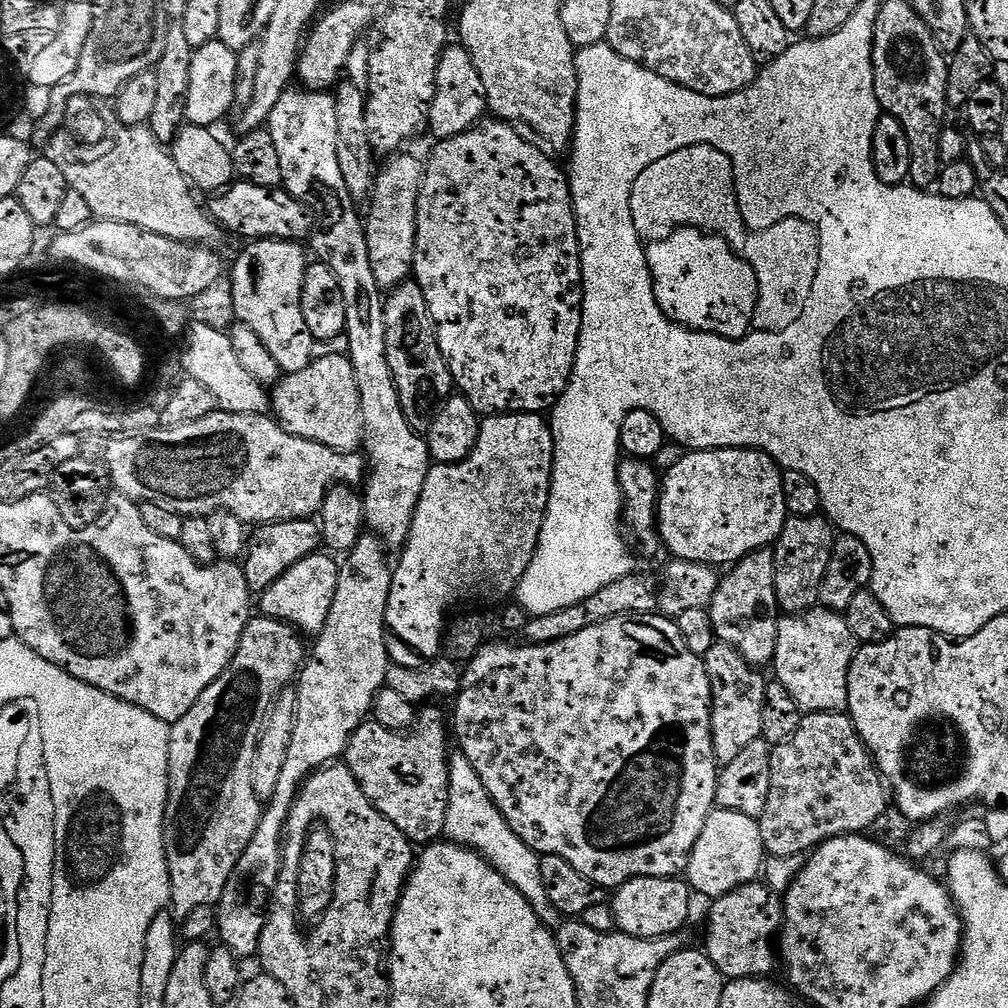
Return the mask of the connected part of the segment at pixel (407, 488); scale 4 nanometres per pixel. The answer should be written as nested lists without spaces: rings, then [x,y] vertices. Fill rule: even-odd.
[[[331,91],[315,92],[313,96],[288,96],[284,92],[282,98],[278,98],[278,106],[274,106],[274,114],[270,114],[266,127],[274,138],[278,158],[282,161],[284,191],[302,201],[307,201],[308,196],[317,196],[322,203],[333,208],[332,216],[336,220],[330,221],[328,230],[323,233],[317,231],[311,237],[310,245],[318,255],[315,257],[338,278],[342,298],[346,302],[346,352],[358,382],[364,423],[362,452],[370,465],[362,488],[364,522],[367,531],[377,537],[381,544],[389,549],[400,550],[408,541],[412,529],[416,513],[415,499],[422,486],[426,486],[426,474],[430,467],[428,442],[406,422],[406,414],[400,405],[398,390],[394,386],[386,358],[385,297],[378,282],[374,282],[364,224],[354,212],[356,204],[352,201],[350,191],[346,190],[345,179],[338,166],[335,104],[336,98]],[[339,232],[356,234],[356,238],[345,238]]]

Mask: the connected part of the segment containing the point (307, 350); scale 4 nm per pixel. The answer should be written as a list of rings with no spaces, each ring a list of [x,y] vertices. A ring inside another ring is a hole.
[[[251,241],[237,258],[230,284],[233,290],[234,317],[259,336],[266,350],[276,360],[281,373],[304,370],[314,358],[313,340],[302,315],[301,292],[308,258],[297,241]]]

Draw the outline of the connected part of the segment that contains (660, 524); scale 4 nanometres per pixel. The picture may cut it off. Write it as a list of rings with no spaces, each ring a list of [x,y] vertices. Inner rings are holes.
[[[717,446],[707,450],[688,450],[683,453],[685,456],[669,470],[663,473],[662,483],[660,485],[660,499],[656,506],[656,527],[660,537],[661,545],[666,549],[668,547],[669,557],[677,561],[688,561],[690,563],[707,564],[711,566],[731,566],[736,564],[742,558],[746,558],[751,552],[758,551],[759,548],[767,548],[775,545],[776,540],[782,534],[784,524],[787,522],[788,507],[784,497],[784,477],[782,469],[776,461],[765,454],[757,452],[754,448],[726,448]]]

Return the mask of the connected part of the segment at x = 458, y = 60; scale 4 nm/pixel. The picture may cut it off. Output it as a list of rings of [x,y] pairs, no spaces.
[[[459,42],[449,43],[438,62],[434,102],[430,106],[427,131],[433,132],[437,141],[449,140],[475,128],[485,119],[488,111],[486,86],[482,86],[482,78],[474,66],[470,54],[465,50],[463,44]]]

